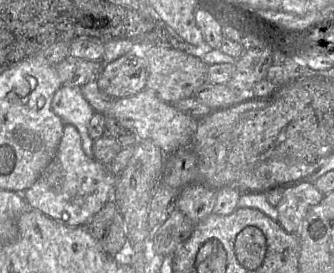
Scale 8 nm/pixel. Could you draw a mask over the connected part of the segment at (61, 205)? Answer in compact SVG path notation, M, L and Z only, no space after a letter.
M65 124L57 151L36 182L21 193L32 209L36 209L49 218L69 227L86 227L91 218L110 200L117 183L117 177L107 166L94 158L89 158L83 151L78 130L71 124Z

